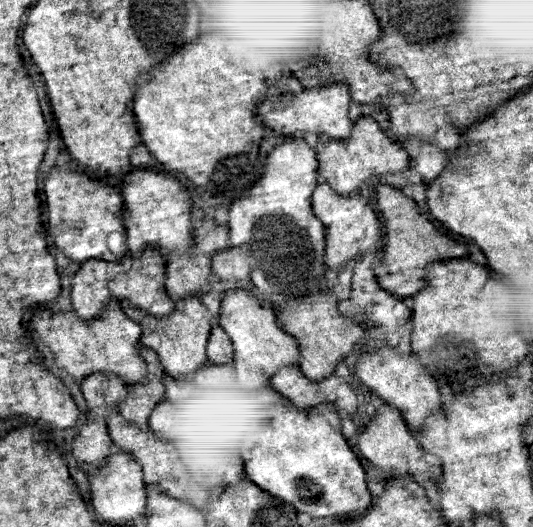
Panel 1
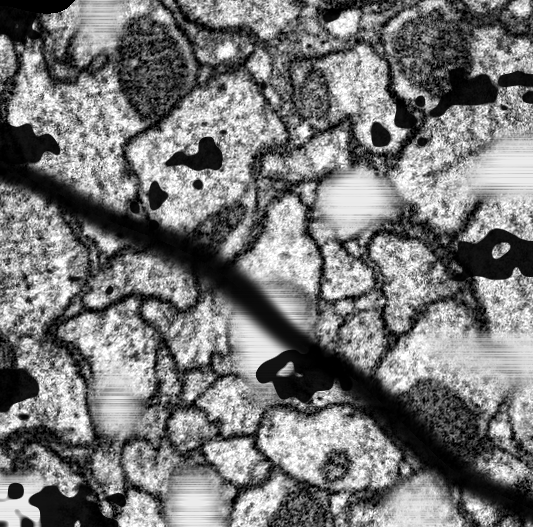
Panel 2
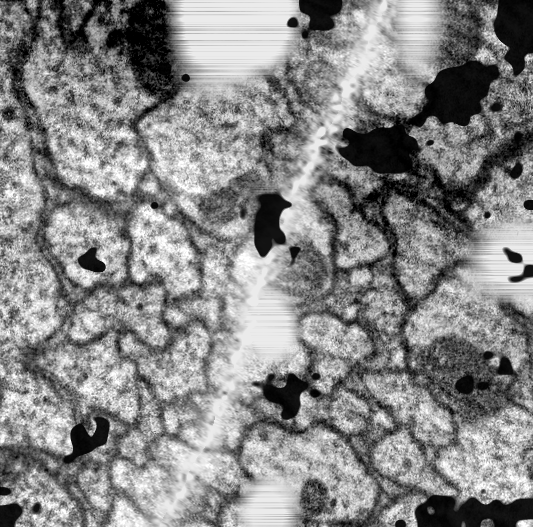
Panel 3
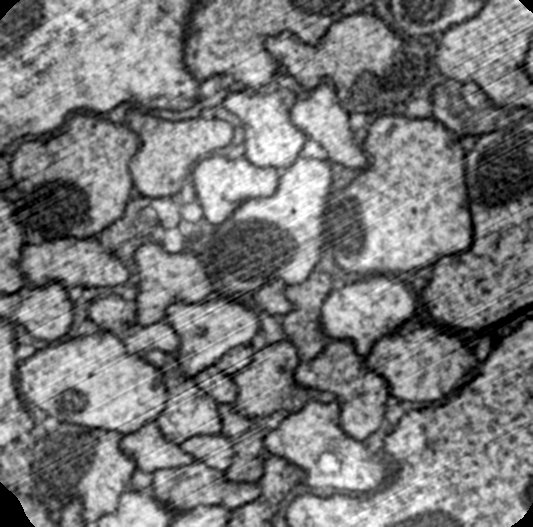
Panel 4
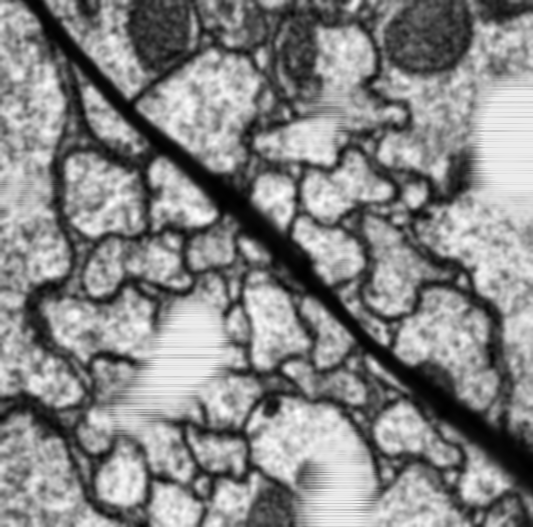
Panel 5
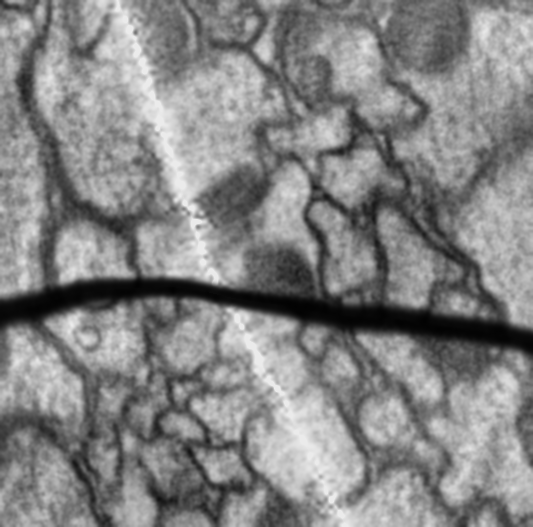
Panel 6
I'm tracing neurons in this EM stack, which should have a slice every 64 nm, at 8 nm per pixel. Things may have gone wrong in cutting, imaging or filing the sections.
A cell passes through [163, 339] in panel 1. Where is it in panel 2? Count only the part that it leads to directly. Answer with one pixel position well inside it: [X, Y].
[196, 336]

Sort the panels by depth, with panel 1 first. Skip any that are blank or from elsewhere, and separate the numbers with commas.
1, 5, 4, 6, 3, 2

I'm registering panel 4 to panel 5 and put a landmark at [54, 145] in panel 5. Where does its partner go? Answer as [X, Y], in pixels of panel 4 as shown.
[495, 359]

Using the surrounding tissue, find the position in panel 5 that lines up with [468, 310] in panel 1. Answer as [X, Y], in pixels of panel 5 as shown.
[450, 336]

